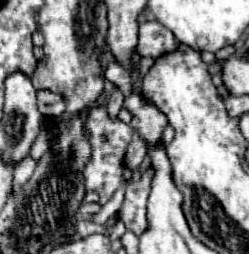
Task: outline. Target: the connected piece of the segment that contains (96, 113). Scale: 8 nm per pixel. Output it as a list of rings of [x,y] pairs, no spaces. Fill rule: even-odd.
[[[106,105],[94,107],[90,111],[86,123],[84,123],[84,135],[88,137],[90,147],[92,147],[92,157],[84,167],[84,187],[86,187],[86,191],[96,191],[100,195],[100,199],[98,199],[100,205],[104,205],[114,195],[114,191],[124,183],[124,179],[122,179],[122,173],[124,173],[122,159],[126,155],[132,133],[134,133],[134,129],[130,127],[130,123],[124,123],[118,117],[116,119],[108,117]]]

